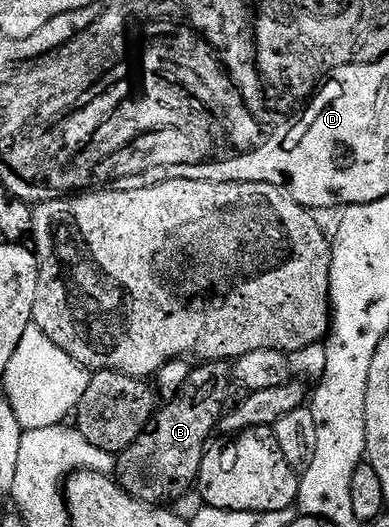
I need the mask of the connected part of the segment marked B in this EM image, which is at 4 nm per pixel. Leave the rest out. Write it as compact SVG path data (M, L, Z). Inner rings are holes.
M212 360L197 366L191 367L180 394L165 401L155 411L150 427L117 457L116 479L132 498L162 506L195 487L202 459L212 440L210 435L219 427L227 407L226 395L232 389L232 368L227 361Z

